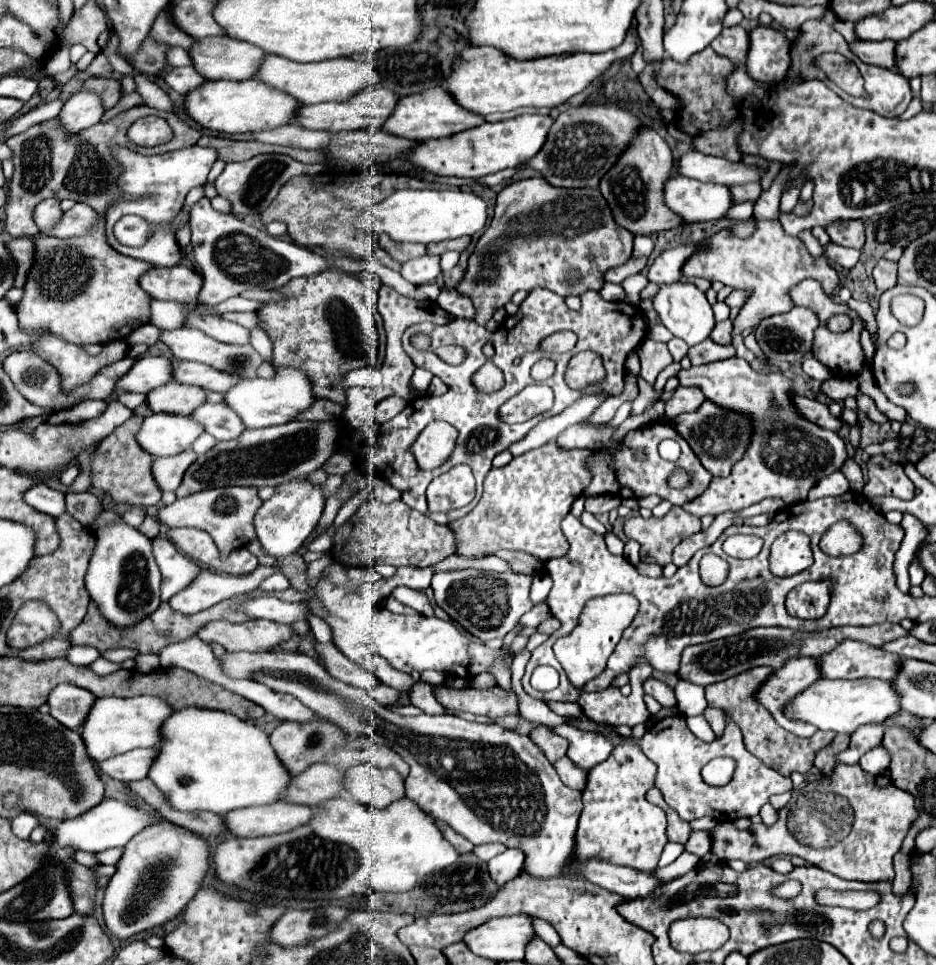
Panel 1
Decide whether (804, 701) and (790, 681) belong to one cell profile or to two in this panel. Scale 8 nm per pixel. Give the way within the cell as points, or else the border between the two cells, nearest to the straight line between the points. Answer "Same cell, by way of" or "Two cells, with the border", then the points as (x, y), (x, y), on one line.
Two cells, with the border (784, 707), (786, 703), (789, 703), (789, 700), (792, 700), (799, 692), (808, 688), (814, 681)

